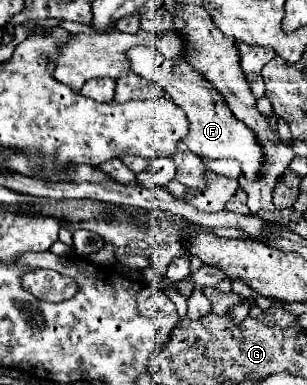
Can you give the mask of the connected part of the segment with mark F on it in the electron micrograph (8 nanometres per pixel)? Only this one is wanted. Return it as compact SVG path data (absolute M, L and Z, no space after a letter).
M132 47L128 51L128 61L136 75L158 83L170 95L170 99L184 109L190 121L190 131L184 137L184 143L192 153L210 159L236 159L240 161L242 173L248 179L258 179L258 171L262 167L262 147L258 145L256 135L232 115L224 97L220 97L220 93L216 93L216 89L212 89L212 85L208 85L208 81L204 81L204 77L200 77L200 73L188 65L188 61L166 59L156 49L148 47Z

